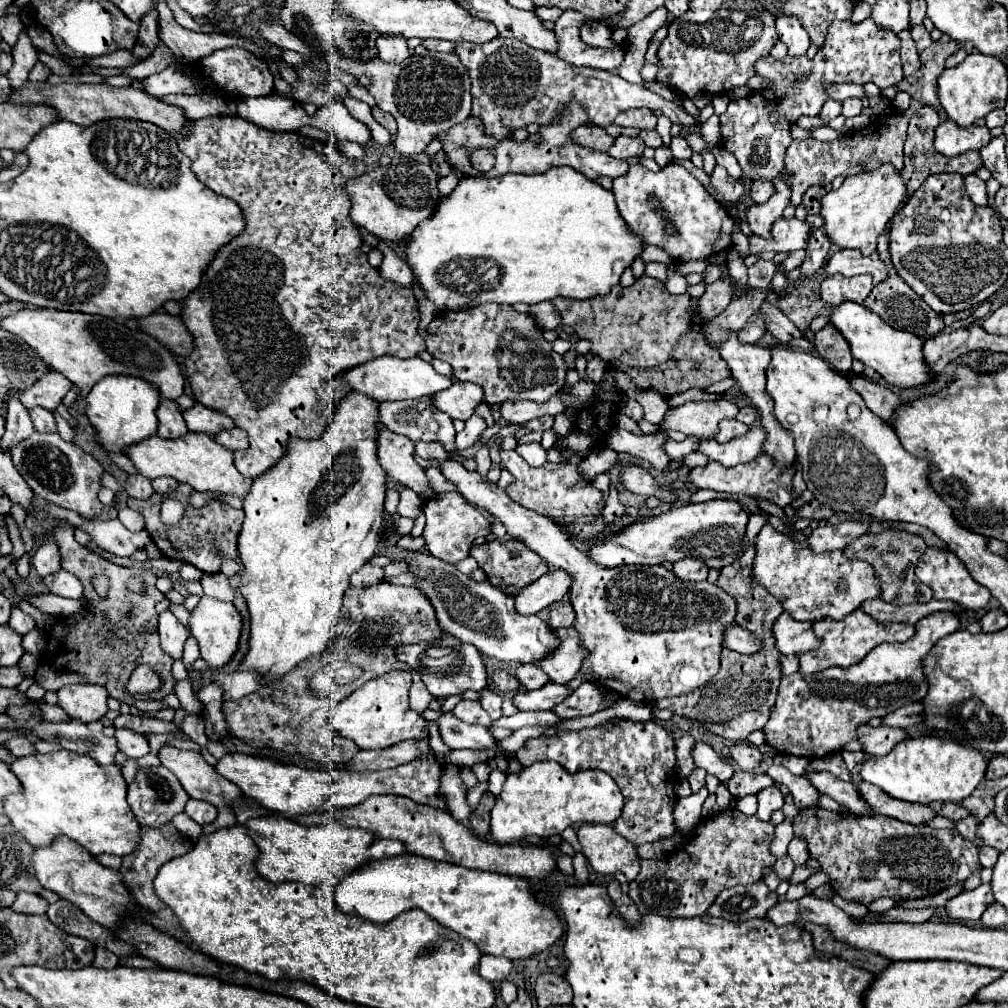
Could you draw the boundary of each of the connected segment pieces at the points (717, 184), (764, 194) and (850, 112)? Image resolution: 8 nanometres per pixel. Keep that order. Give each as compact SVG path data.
M716 166L712 176L710 176L710 186L716 190L716 198L720 202L736 202L742 192L744 192L744 184L740 180L734 180L728 176L728 172L722 166Z
M752 182L752 186L750 186L750 198L752 198L752 202L756 202L756 204L766 202L772 194L774 194L772 182Z
M846 98L846 100L842 102L842 114L844 114L846 118L858 116L860 110L862 110L862 102L860 102L858 98Z

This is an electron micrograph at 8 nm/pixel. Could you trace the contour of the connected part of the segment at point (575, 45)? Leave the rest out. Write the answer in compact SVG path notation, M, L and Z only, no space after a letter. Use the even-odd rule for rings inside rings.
M566 10L554 26L554 36L558 42L556 56L574 66L592 66L600 70L616 70L624 60L624 50L600 50L584 44L579 30L586 19L579 12Z

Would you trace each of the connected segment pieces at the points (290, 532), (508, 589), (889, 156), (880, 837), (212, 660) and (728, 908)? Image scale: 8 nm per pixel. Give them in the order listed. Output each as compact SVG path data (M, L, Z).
M348 392L346 398L342 400L340 410L336 412L334 420L328 424L324 436L318 440L298 440L296 438L296 442L290 442L288 454L274 466L274 470L268 470L268 474L262 474L260 478L256 478L250 492L244 496L244 524L238 534L238 554L240 554L242 566L244 566L244 574L240 578L238 592L246 598L248 612L250 612L250 642L248 642L248 652L246 652L244 660L240 662L238 670L240 672L258 672L260 686L270 686L270 684L280 682L280 678L284 678L284 674L294 670L300 662L304 662L310 656L322 654L328 648L328 644L334 636L334 628L340 618L342 598L350 586L352 572L360 570L376 554L378 530L382 526L384 492L386 492L386 474L380 468L378 458L376 458L376 426L380 426L376 406L378 406L378 402L364 398L364 394Z
M506 534L504 538L496 538L494 542L484 542L480 546L472 546L470 548L470 556L476 558L478 566L486 572L486 578L492 586L500 588L504 594L508 596L516 596L522 588L526 588L528 584L536 582L540 576L544 576L548 572L546 562L534 554L532 550L528 550L524 544L520 544L518 540L514 540L510 534Z
M888 114L884 122L872 122L862 132L854 132L850 136L842 136L832 142L818 142L814 138L794 140L786 152L784 168L792 172L790 188L792 188L792 206L802 202L804 190L818 182L832 182L836 176L854 176L860 172L878 170L882 164L892 164L896 170L902 168L902 148L906 142L908 118L904 114Z
M818 806L804 808L794 818L794 834L808 842L810 858L814 858L822 872L828 874L830 886L836 894L846 900L870 904L878 898L924 898L934 896L954 884L964 882L970 874L978 874L982 866L978 864L978 846L964 838L964 852L962 852L962 836L956 830L934 830L928 826L914 826L906 824L888 816L856 816L856 814L840 814L828 812Z
M202 596L200 604L190 612L190 620L186 624L190 636L194 636L198 640L200 646L200 654L206 660L206 664L210 668L220 668L224 666L232 654L238 648L238 638L240 638L240 628L242 628L242 618L236 612L232 602L222 602L210 596Z
M756 882L752 886L736 886L722 890L706 916L728 918L730 922L746 922L750 918L764 918L766 912L776 904L778 894L768 892L764 882Z

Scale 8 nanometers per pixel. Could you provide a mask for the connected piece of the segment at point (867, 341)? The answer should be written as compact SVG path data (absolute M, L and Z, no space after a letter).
M846 300L830 310L828 322L846 338L854 358L862 360L864 366L874 368L886 382L894 384L896 388L920 388L932 380L932 372L924 366L920 336L896 330L862 304Z

